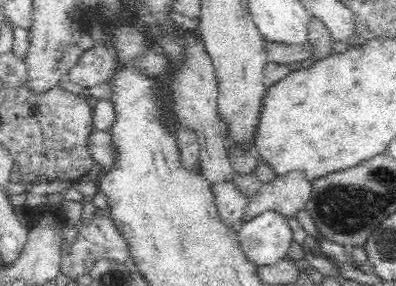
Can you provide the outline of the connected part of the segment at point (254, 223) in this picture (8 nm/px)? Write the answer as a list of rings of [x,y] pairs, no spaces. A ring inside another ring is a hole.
[[[264,211],[236,231],[243,253],[256,266],[284,259],[293,241],[286,217],[274,211]]]

